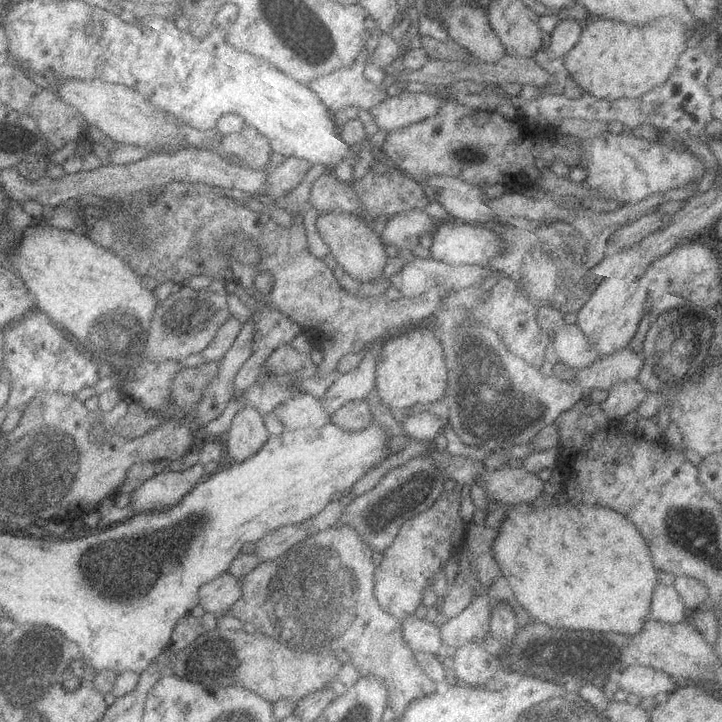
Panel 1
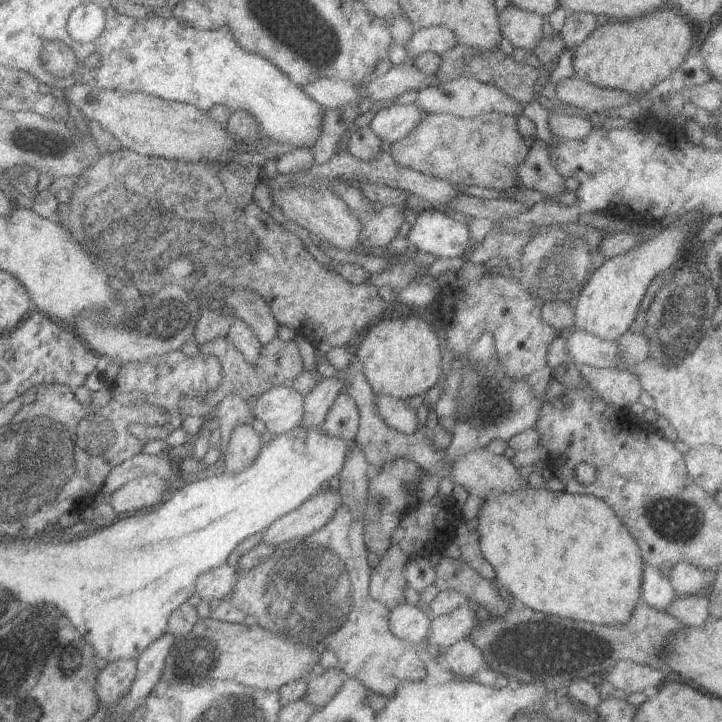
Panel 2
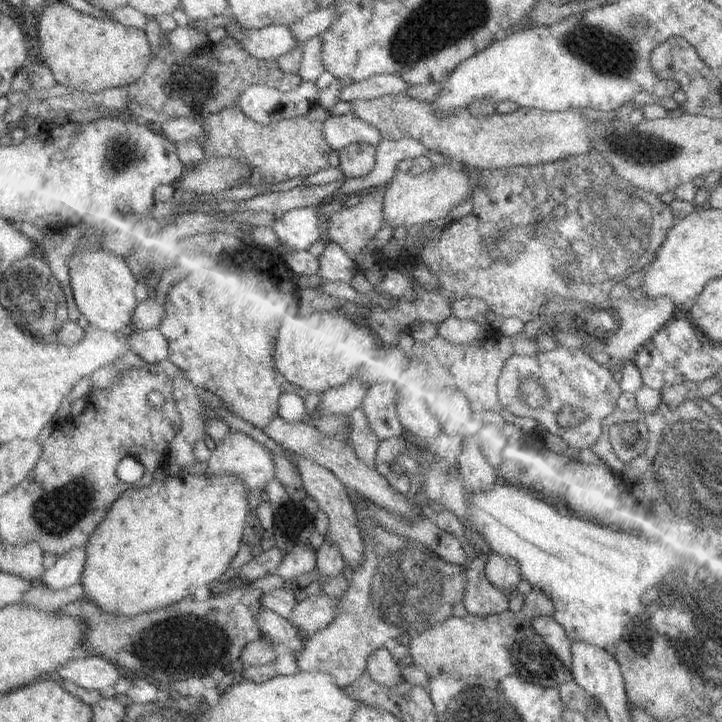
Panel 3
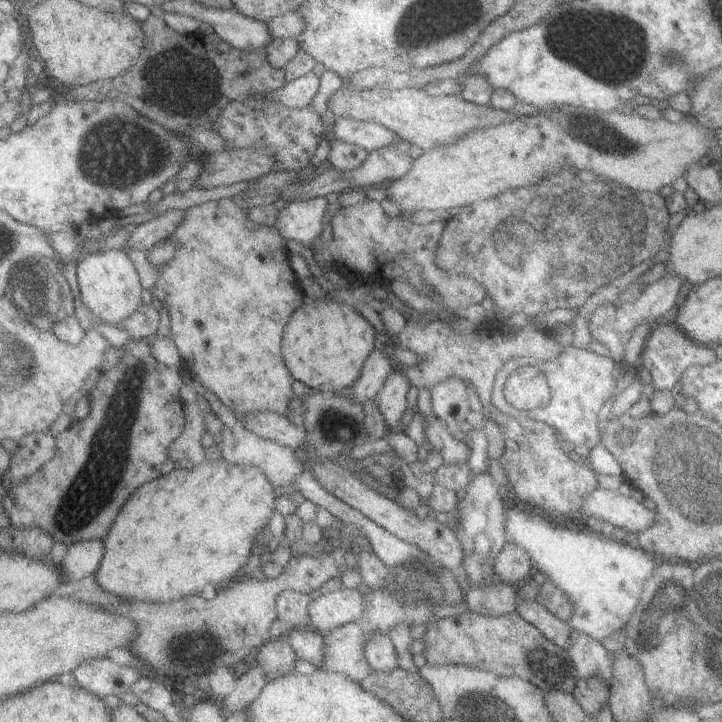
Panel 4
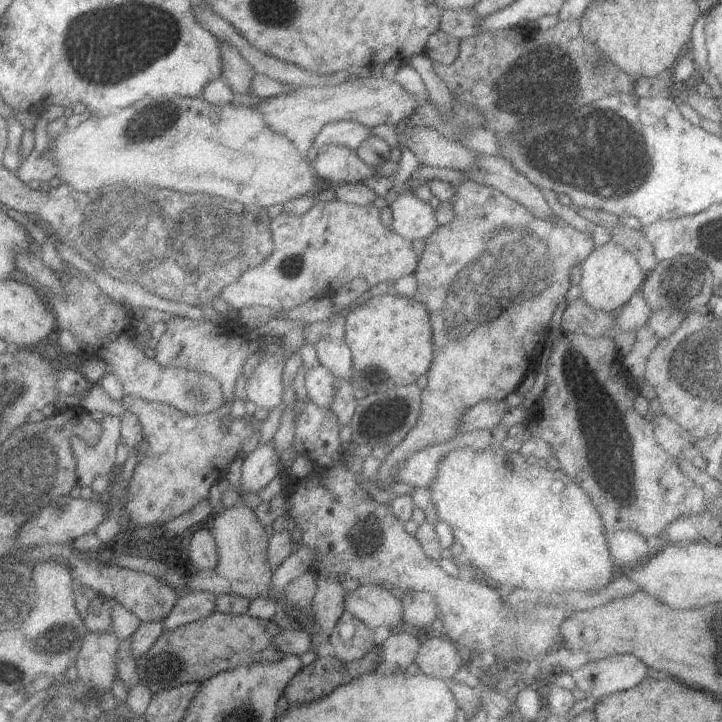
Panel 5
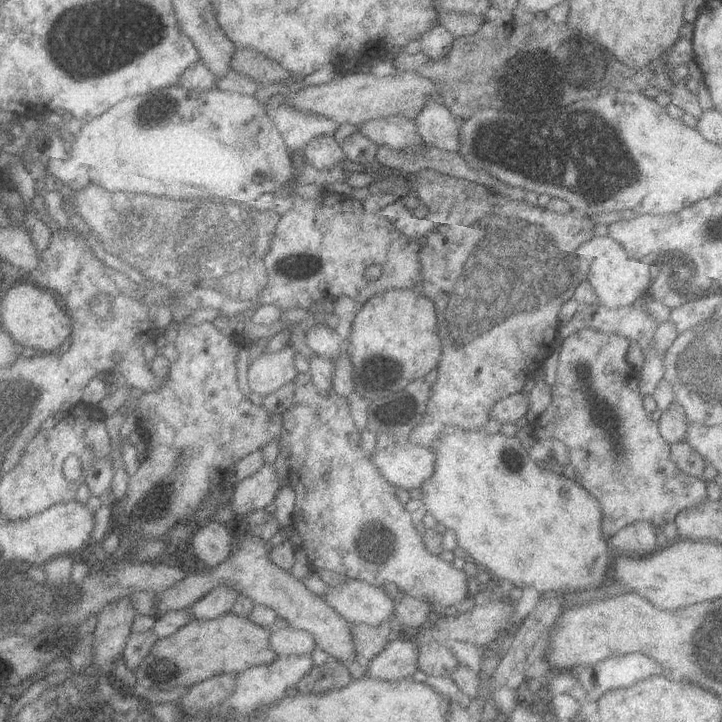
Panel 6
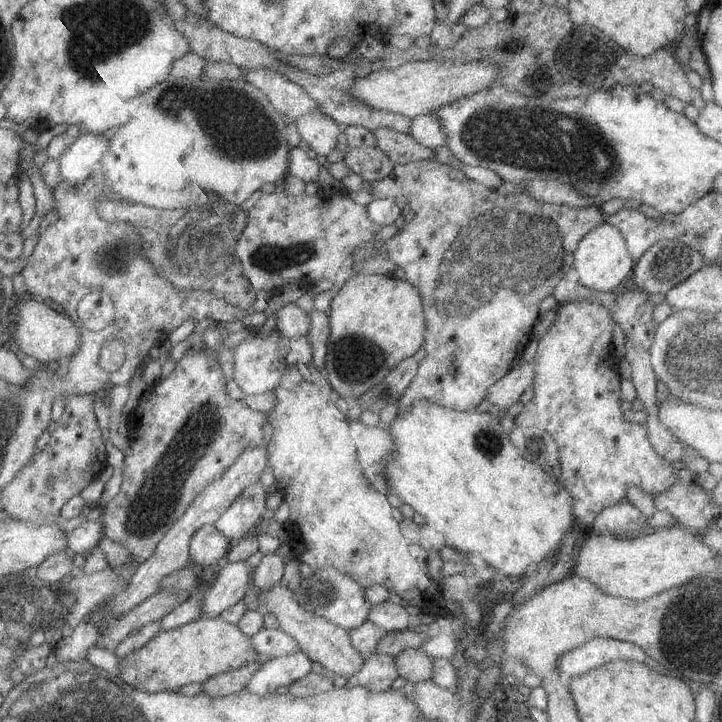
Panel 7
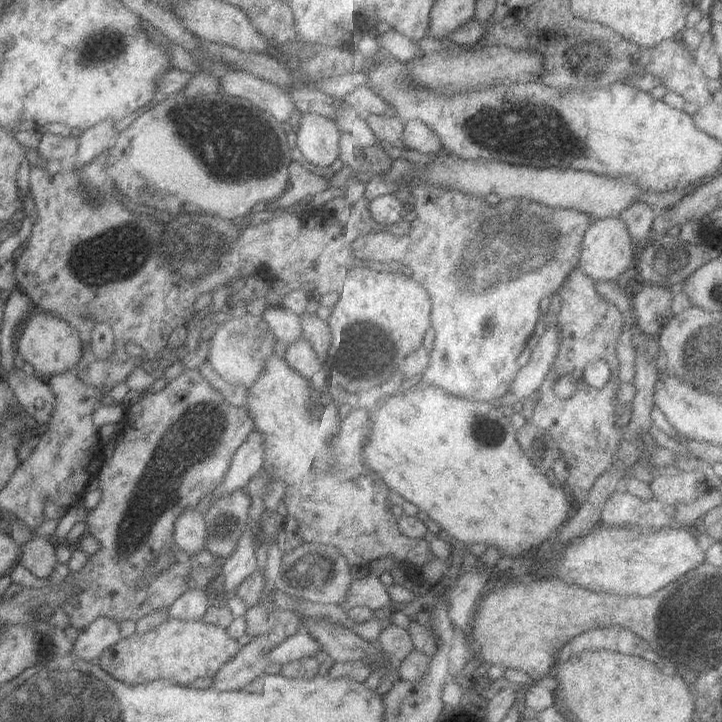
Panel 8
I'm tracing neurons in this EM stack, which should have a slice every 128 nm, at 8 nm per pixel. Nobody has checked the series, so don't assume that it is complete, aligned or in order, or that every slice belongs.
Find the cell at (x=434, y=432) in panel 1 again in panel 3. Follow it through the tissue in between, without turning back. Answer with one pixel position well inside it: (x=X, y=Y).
(x=343, y=399)

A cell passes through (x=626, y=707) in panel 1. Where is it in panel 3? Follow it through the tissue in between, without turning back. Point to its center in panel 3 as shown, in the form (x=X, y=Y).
(x=108, y=713)

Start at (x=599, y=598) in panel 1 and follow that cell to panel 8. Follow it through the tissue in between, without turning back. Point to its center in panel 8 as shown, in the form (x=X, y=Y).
(x=457, y=460)

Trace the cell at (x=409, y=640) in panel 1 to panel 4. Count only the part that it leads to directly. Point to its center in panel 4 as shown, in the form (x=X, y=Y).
(x=331, y=611)

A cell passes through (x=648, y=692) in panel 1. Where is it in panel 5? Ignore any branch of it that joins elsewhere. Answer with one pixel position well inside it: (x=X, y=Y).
(x=612, y=675)

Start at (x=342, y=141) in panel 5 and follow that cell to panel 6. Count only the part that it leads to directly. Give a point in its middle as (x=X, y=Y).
(x=296, y=129)

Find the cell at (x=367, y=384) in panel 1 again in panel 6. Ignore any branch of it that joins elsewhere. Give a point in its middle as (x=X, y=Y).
(x=256, y=492)

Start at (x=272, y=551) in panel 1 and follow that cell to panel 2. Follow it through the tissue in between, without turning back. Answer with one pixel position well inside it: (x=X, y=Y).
(x=312, y=516)

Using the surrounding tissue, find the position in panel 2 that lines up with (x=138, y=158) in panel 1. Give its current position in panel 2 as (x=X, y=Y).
(x=131, y=154)

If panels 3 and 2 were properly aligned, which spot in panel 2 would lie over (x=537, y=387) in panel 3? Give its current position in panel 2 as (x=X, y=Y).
(x=189, y=384)

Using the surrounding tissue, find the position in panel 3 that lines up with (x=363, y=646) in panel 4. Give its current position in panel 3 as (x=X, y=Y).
(x=358, y=643)

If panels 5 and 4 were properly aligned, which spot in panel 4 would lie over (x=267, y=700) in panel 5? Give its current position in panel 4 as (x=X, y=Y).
(x=454, y=700)

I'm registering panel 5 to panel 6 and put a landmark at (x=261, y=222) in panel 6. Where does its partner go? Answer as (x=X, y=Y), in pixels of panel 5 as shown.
(x=250, y=220)

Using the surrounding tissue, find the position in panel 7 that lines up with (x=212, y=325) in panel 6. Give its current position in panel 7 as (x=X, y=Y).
(x=207, y=331)

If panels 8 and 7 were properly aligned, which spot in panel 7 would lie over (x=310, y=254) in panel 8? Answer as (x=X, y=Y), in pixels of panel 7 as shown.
(x=305, y=236)

